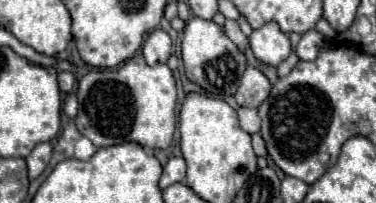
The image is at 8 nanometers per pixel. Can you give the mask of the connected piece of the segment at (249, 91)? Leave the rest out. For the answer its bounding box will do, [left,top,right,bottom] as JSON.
[236,66,270,108]

